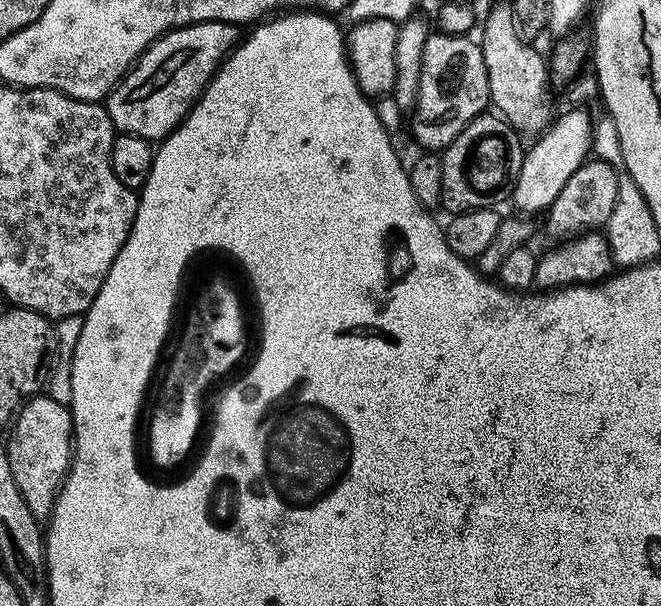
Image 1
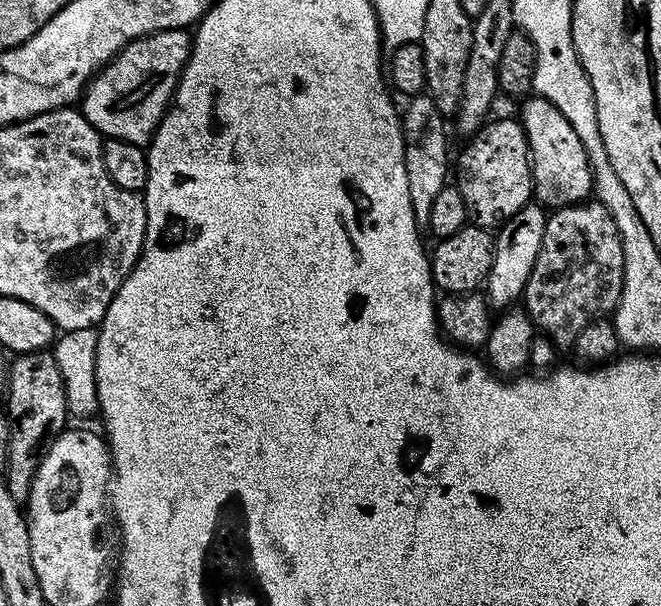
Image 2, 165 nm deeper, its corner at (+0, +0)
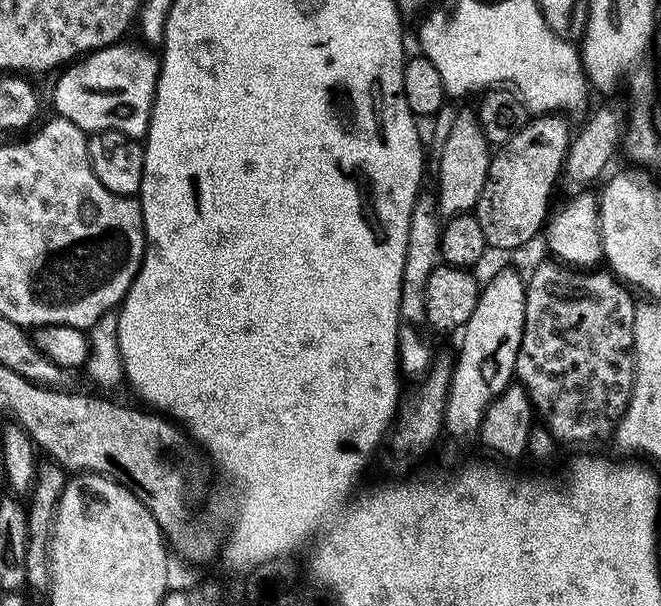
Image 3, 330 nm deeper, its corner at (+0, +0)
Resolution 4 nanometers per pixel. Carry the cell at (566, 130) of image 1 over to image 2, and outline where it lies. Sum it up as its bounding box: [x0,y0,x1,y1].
[486,202,547,310]

